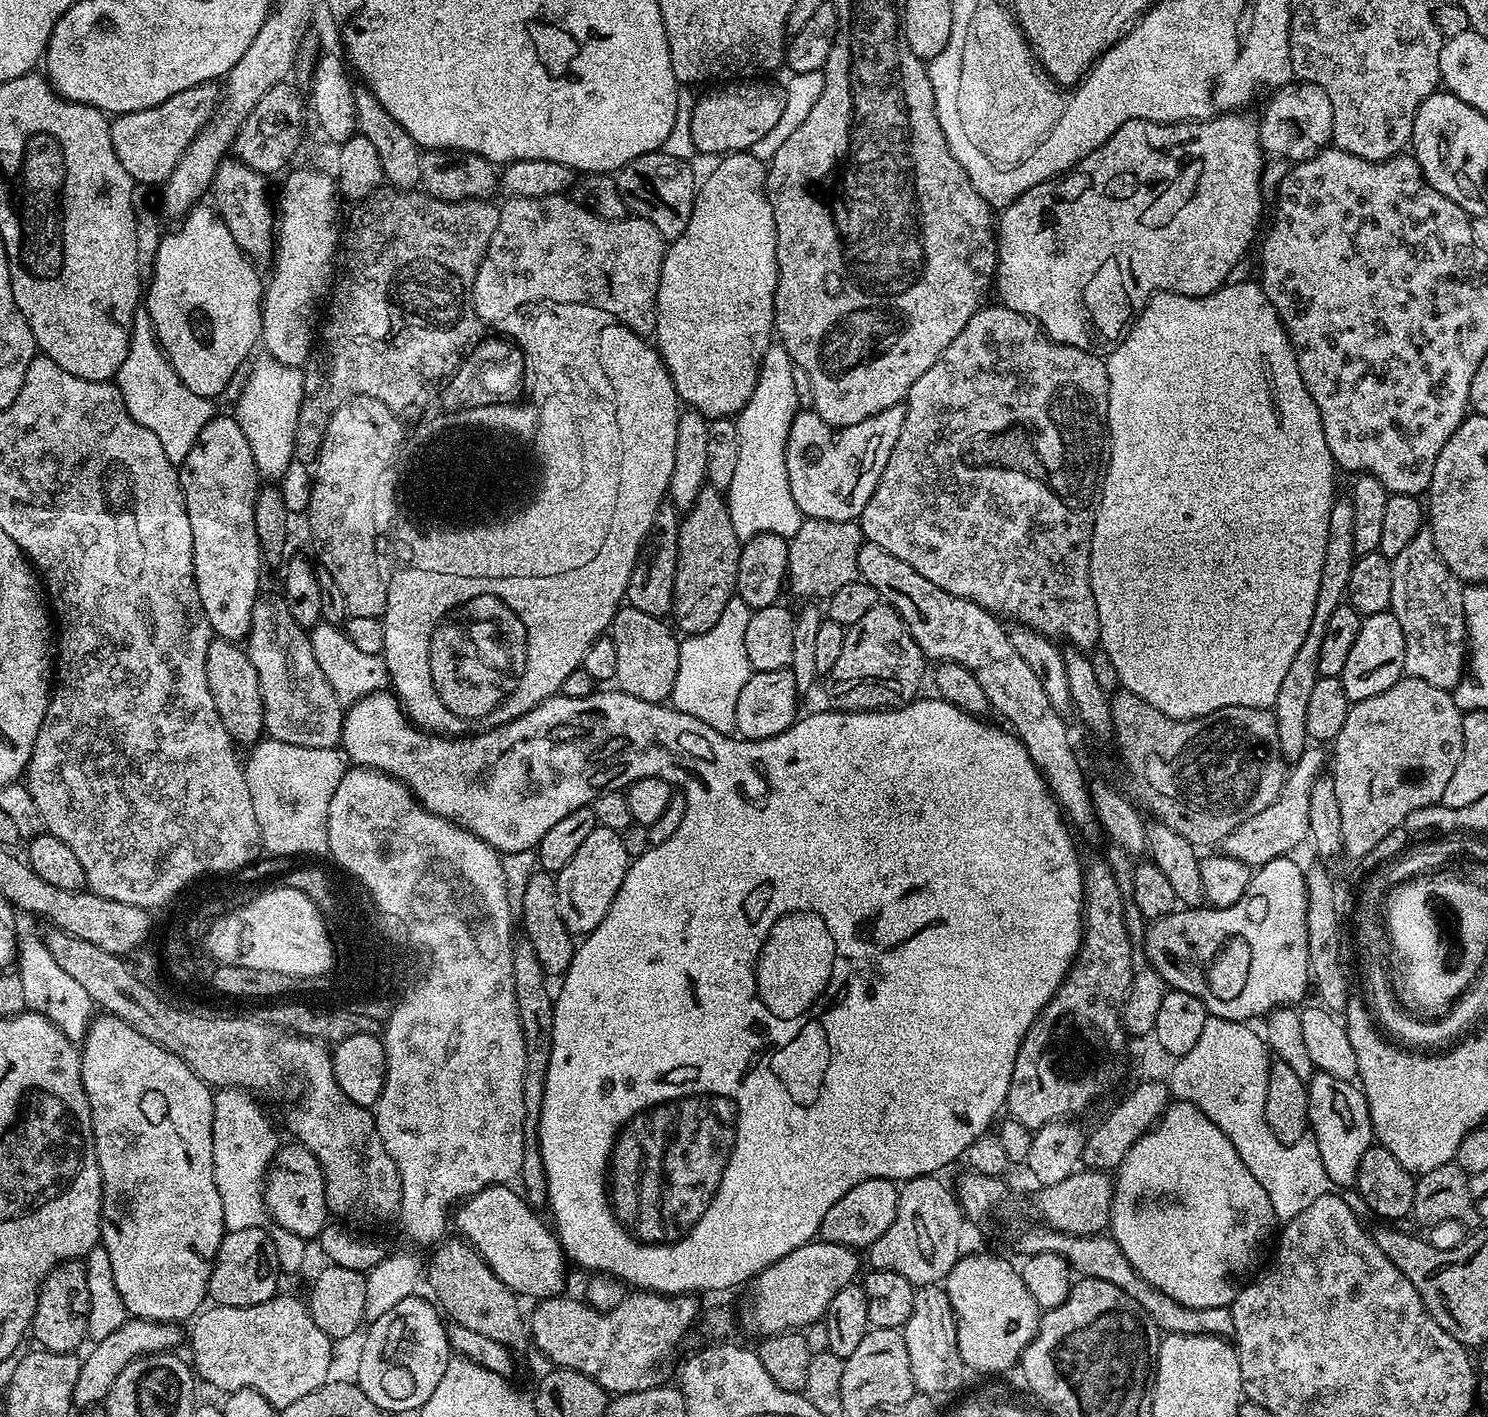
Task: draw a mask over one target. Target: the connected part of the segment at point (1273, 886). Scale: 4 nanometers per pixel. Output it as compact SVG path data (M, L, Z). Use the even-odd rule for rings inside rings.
M1280 856L1253 871L1246 894L1242 894L1234 906L1181 907L1168 916L1153 919L1145 930L1144 959L1169 989L1194 994L1194 998L1204 1004L1209 1016L1241 1022L1252 1022L1255 1016L1267 1017L1276 1008L1299 1005L1299 1000L1310 992L1307 901L1304 868L1296 865L1288 856Z

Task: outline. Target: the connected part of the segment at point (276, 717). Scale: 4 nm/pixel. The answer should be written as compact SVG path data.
M265 591L257 596L254 610L250 610L250 630L246 637L246 651L254 670L258 670L258 686L262 690L264 703L264 732L278 742L293 746L313 747L317 750L335 749L340 742L344 725L345 709L334 694L334 686L326 682L326 674L318 667L314 659L314 650L310 646L308 632L294 622L290 606L286 606L283 595Z

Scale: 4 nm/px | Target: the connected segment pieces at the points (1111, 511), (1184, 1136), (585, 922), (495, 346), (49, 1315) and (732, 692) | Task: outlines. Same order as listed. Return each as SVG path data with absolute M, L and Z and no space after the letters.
M1255 279L1238 282L1237 285L1225 283L1217 292L1208 296L1183 296L1177 292L1158 292L1148 299L1139 316L1132 321L1128 335L1107 353L1108 366L1108 473L1104 476L1104 489L1100 499L1100 509L1094 522L1094 538L1090 554L1090 586L1094 594L1094 602L1098 606L1098 622L1100 623L1099 647L1114 662L1114 670L1118 670L1121 685L1133 692L1150 706L1162 710L1175 720L1193 720L1211 712L1217 712L1226 706L1250 706L1251 708L1271 709L1278 698L1278 689L1290 667L1294 654L1298 654L1302 642L1306 638L1306 630L1310 630L1310 622L1314 618L1314 602L1318 602L1318 582L1322 582L1322 558L1326 558L1326 538L1330 534L1330 510L1333 500L1337 499L1336 476L1338 469L1332 461L1330 446L1326 446L1326 434L1322 434L1322 418L1318 414L1318 406L1314 406L1314 398L1310 398L1310 390L1306 390L1306 382L1302 382L1302 374L1298 370L1296 351L1284 333L1280 316L1274 310L1270 298L1266 298L1263 287Z
M1186 1100L1169 1103L1158 1123L1149 1128L1146 1135L1138 1138L1138 1142L1134 1142L1134 1146L1114 1172L1112 1205L1108 1218L1112 1241L1119 1246L1122 1254L1126 1254L1130 1266L1134 1266L1134 1270L1138 1270L1138 1274L1142 1274L1142 1278L1146 1278L1146 1282L1150 1282L1152 1288L1162 1290L1162 1294L1170 1294L1170 1298L1174 1298L1174 1302L1178 1302L1184 1308L1227 1308L1231 1306L1236 1295L1243 1290L1244 1285L1249 1283L1250 1277L1257 1271L1256 1263L1260 1260L1260 1247L1267 1242L1272 1227L1274 1227L1274 1232L1277 1224L1274 1206L1270 1206L1270 1198L1266 1190L1262 1190L1258 1178L1254 1178L1254 1174L1246 1170L1246 1162L1238 1158L1238 1150L1234 1150L1234 1142L1230 1142L1230 1138L1226 1138L1226 1134L1222 1134L1222 1130L1218 1130L1218 1126L1214 1126L1214 1122L1210 1122L1210 1118L1202 1114L1202 1110L1198 1110L1198 1106Z
M597 826L587 835L570 862L555 873L558 910L568 932L587 934L600 925L602 918L606 918L610 910L610 902L614 902L614 894L618 894L626 878L629 863L620 833Z
M490 336L473 348L456 371L449 390L442 398L450 410L478 408L482 405L513 403L523 393L520 354L509 339Z
M64 1260L40 1283L38 1302L30 1329L31 1339L36 1339L46 1352L75 1353L80 1343L85 1343L90 1314L90 1290L86 1287L86 1270L80 1260Z
M734 598L726 602L722 618L710 630L680 640L678 678L674 678L671 707L698 718L698 722L706 722L706 726L714 726L719 732L736 732L738 694L742 694L742 686L753 674L750 658L746 658L746 626L752 614L753 609L744 600Z

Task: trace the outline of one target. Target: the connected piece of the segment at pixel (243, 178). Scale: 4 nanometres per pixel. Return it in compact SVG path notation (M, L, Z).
M226 158L214 174L210 189L211 199L216 199L215 211L230 234L234 234L234 242L238 242L238 246L253 262L271 261L274 256L274 229L278 224L278 216L274 211L273 201L271 204L264 193L264 184L265 177L250 170L250 166L235 158Z

